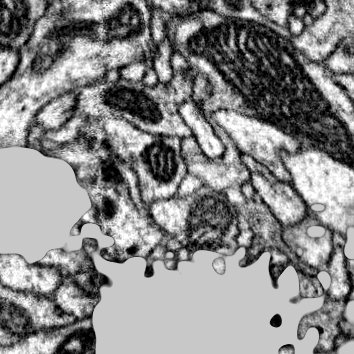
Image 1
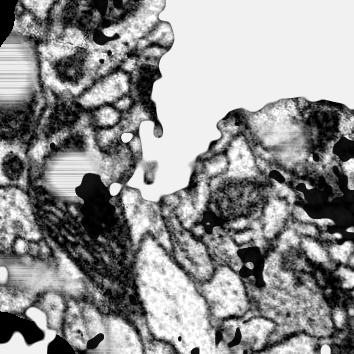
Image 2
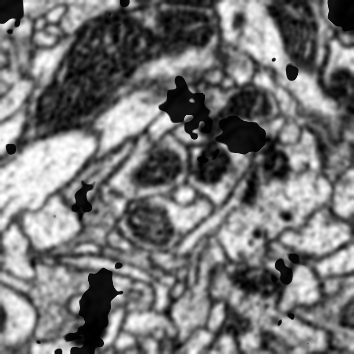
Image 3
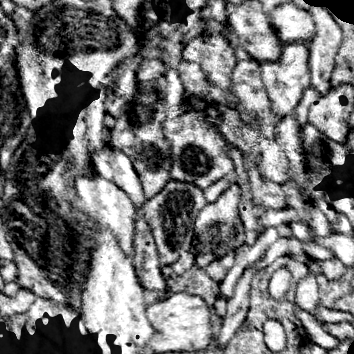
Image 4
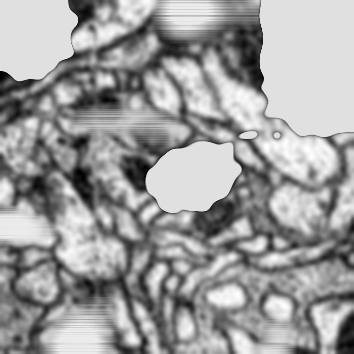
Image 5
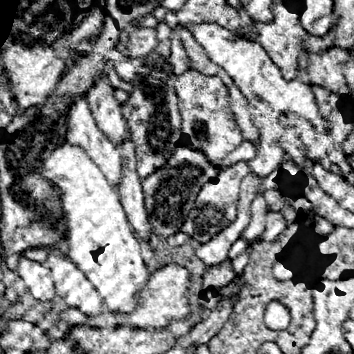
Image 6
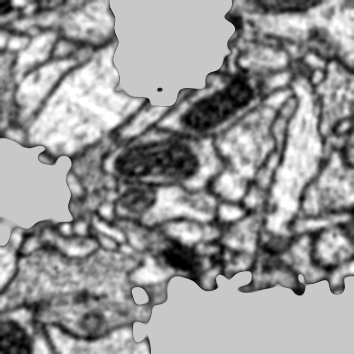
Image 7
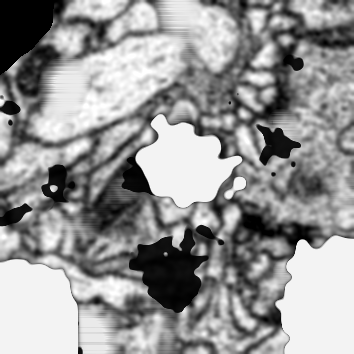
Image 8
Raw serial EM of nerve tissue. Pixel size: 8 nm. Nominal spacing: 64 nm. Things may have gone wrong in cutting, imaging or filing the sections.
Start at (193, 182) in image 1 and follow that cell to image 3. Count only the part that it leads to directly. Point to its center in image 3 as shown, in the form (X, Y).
(185, 194)

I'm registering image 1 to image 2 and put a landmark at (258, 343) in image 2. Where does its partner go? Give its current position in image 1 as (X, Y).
(350, 281)

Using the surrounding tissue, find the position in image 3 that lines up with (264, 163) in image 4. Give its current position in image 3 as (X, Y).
(239, 233)

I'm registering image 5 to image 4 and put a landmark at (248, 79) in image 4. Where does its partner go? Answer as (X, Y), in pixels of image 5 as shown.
(42, 194)

